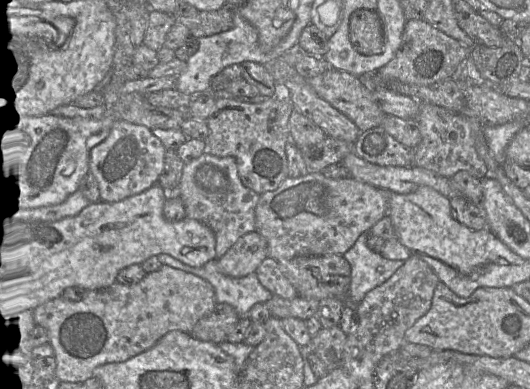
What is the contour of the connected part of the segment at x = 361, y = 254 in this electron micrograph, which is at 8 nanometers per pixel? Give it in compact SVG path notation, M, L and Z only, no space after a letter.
M362 233L343 255L351 267L351 282L345 304L356 306L372 289L388 280L404 261L388 260L367 246L369 233Z

